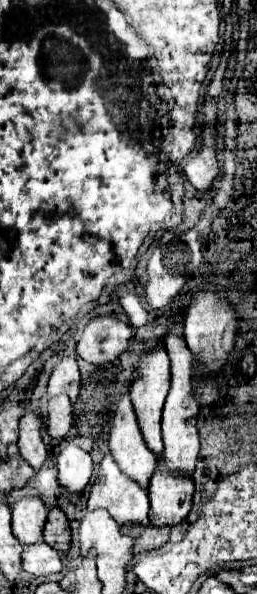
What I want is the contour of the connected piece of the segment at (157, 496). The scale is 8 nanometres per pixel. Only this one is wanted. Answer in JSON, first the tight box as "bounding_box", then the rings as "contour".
{"bounding_box":[150,456,194,524],"contour":[[[162,456],[156,460],[150,486],[150,524],[178,524],[184,520],[192,506],[194,484],[184,474],[174,474],[166,468]]]}

